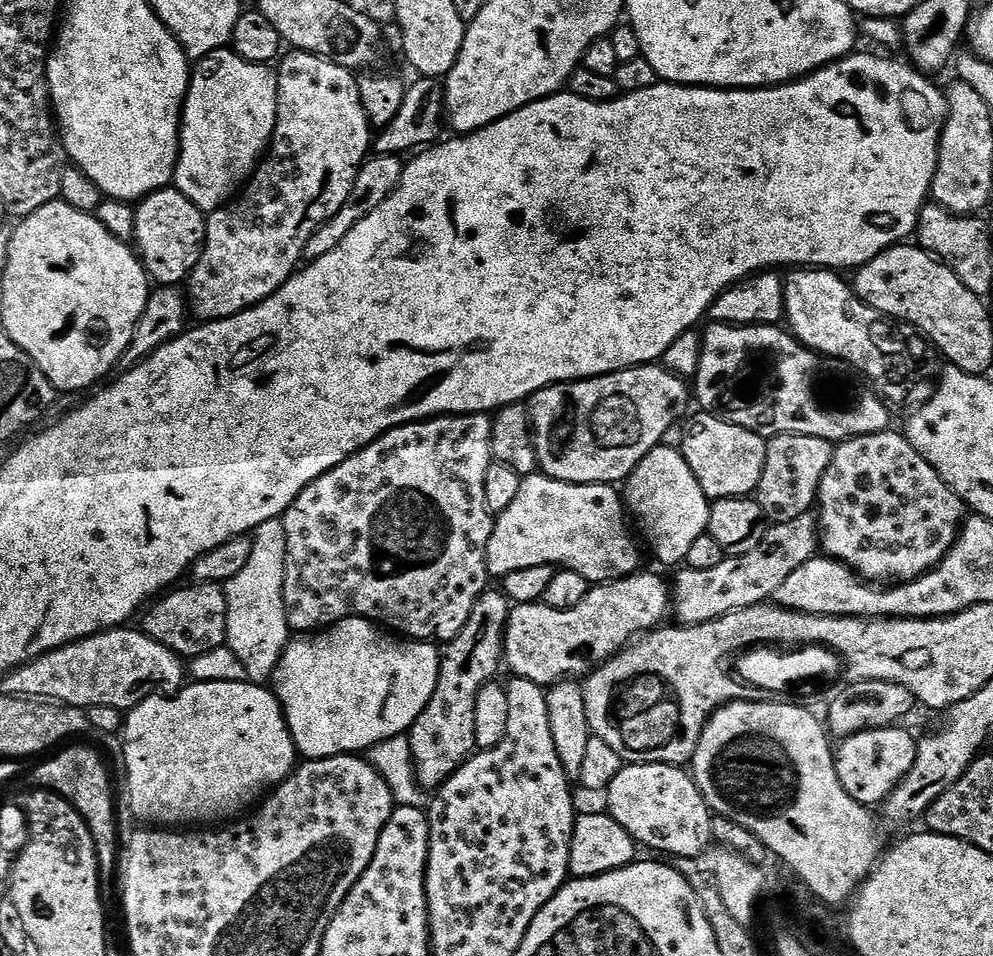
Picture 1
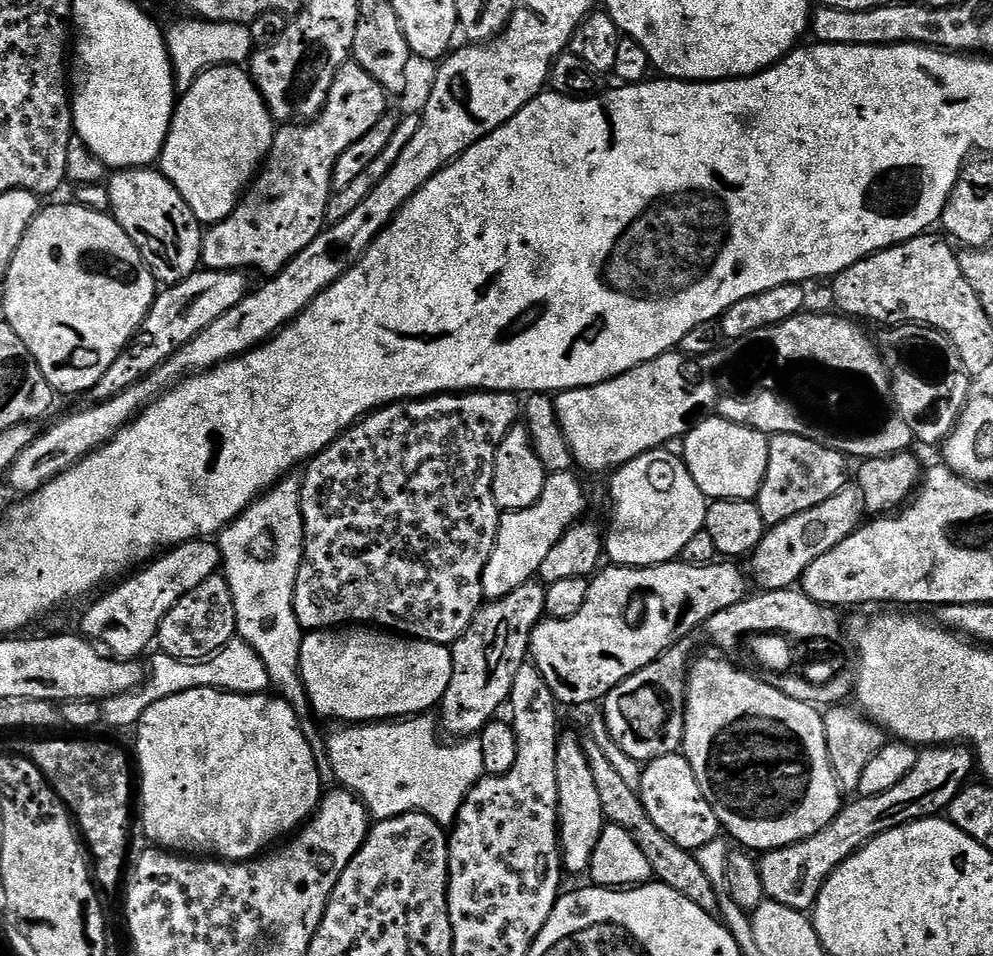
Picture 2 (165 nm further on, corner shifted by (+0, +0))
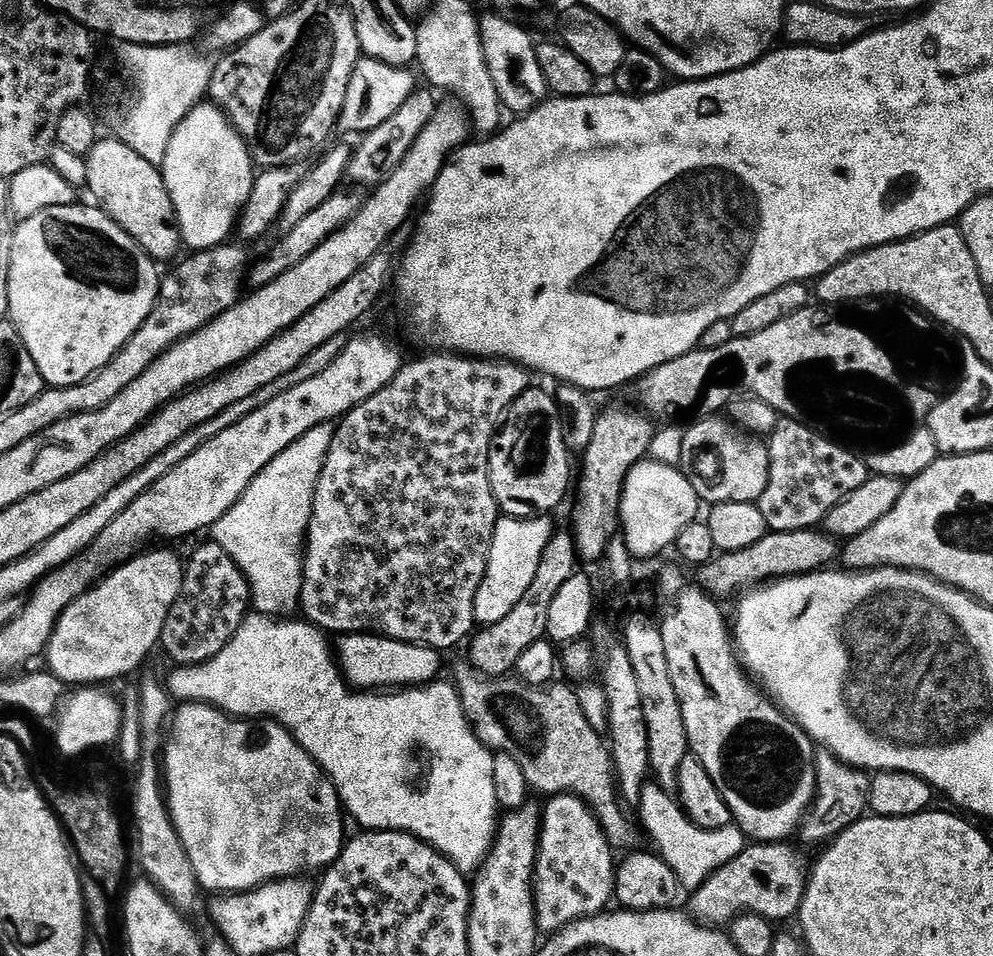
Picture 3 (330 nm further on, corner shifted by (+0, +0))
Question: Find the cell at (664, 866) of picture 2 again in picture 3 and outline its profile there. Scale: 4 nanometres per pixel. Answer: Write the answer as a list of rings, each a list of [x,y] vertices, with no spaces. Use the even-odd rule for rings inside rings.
[[[471,666],[458,669],[456,677],[454,677],[454,683],[456,691],[460,693],[460,701],[464,707],[468,725],[472,728],[472,733],[488,747],[489,752],[493,754],[497,752],[510,754],[510,758],[514,758],[514,762],[518,762],[518,766],[522,766],[522,774],[526,774],[526,782],[533,793],[541,792],[544,798],[566,795],[577,796],[582,802],[586,802],[588,808],[598,818],[600,829],[606,834],[610,846],[617,853],[627,854],[629,852],[639,852],[645,847],[646,837],[639,823],[637,823],[633,817],[631,820],[631,818],[624,813],[626,808],[618,795],[618,789],[616,787],[616,767],[612,765],[612,753],[609,745],[606,743],[605,737],[601,735],[601,733],[596,732],[594,726],[590,726],[590,722],[586,722],[586,714],[582,714],[582,706],[576,697],[575,687],[570,686],[570,688],[567,688],[566,685],[560,684],[561,682],[553,682],[542,688],[534,688],[531,684],[526,684],[519,678],[493,678],[491,676],[483,676],[481,672],[476,671],[476,669]]]

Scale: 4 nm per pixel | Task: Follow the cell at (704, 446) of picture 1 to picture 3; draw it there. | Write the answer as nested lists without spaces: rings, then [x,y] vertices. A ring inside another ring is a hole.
[[[700,418],[691,429],[685,431],[682,442],[682,458],[679,467],[684,476],[694,486],[694,490],[700,496],[705,505],[725,504],[726,502],[746,502],[747,504],[759,501],[762,490],[766,490],[768,471],[770,470],[770,458],[768,446],[763,439],[757,438],[739,428],[727,419]]]

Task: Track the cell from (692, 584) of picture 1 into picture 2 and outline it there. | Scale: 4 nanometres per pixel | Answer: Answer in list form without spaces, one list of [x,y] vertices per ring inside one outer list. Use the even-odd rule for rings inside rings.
[[[845,486],[838,494],[834,494],[834,498],[826,498],[822,506],[814,506],[814,510],[794,514],[794,518],[786,518],[786,522],[771,525],[750,556],[752,570],[761,584],[759,587],[769,592],[793,587],[803,577],[810,562],[814,562],[814,558],[822,558],[822,554],[834,550],[842,538],[854,534],[865,516],[864,493],[859,487]]]

